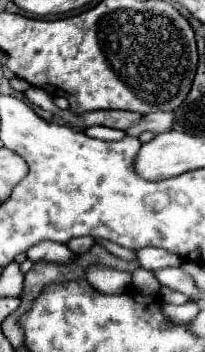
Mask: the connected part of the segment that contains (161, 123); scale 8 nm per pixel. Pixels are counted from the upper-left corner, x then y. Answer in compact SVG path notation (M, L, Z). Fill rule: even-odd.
M153 112L153 114L143 116L137 126L127 130L127 134L129 136L139 136L145 130L151 130L153 134L159 134L159 132L171 130L171 126L173 126L173 112Z

